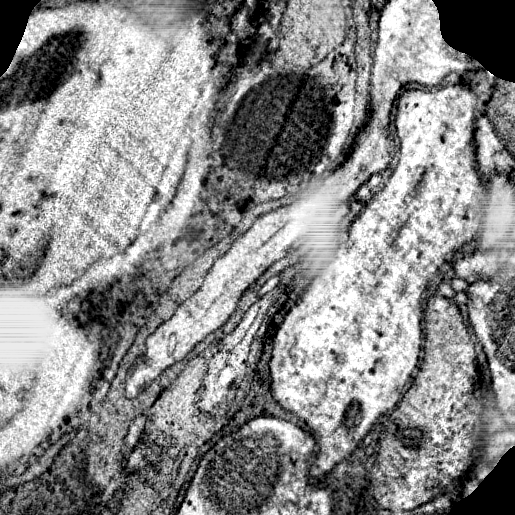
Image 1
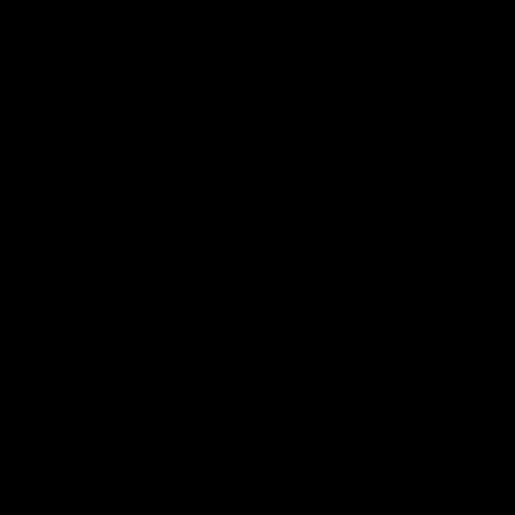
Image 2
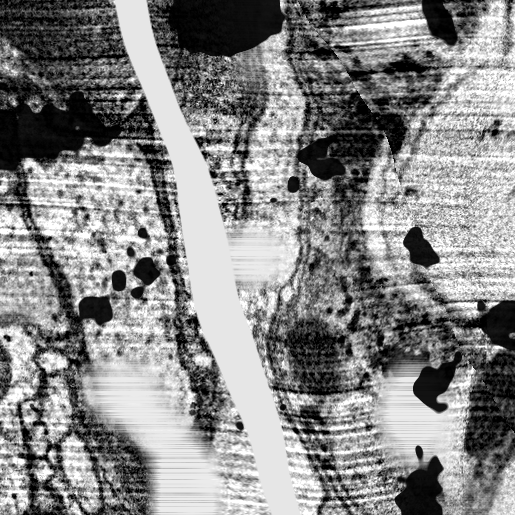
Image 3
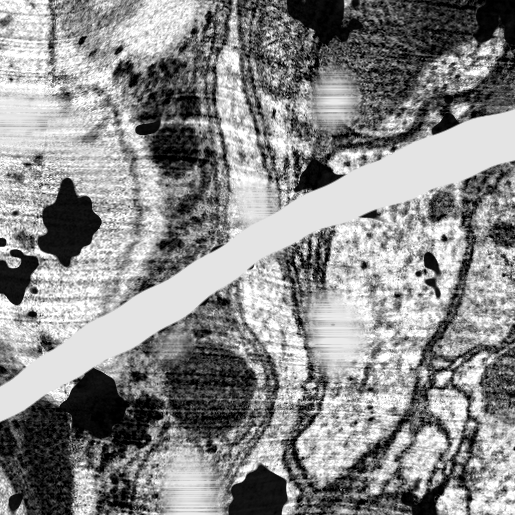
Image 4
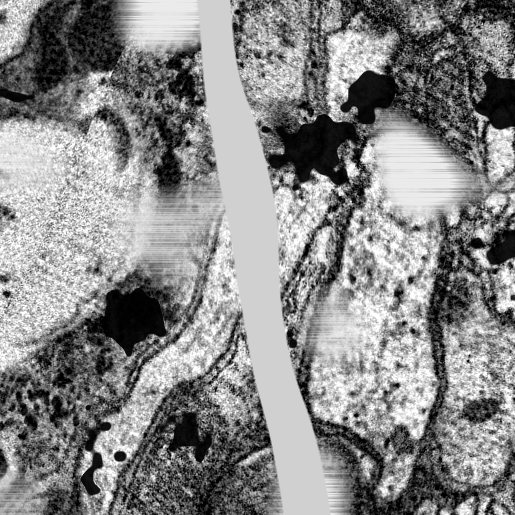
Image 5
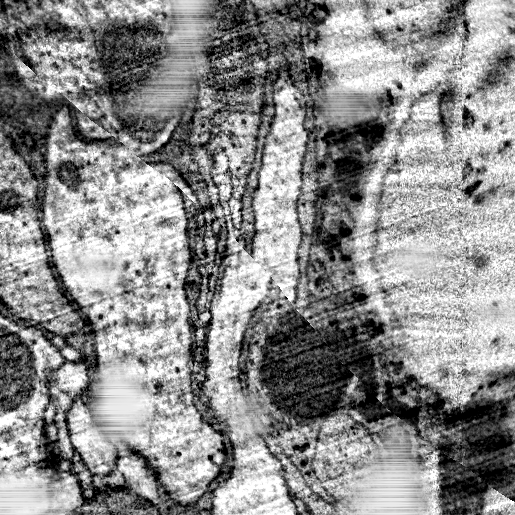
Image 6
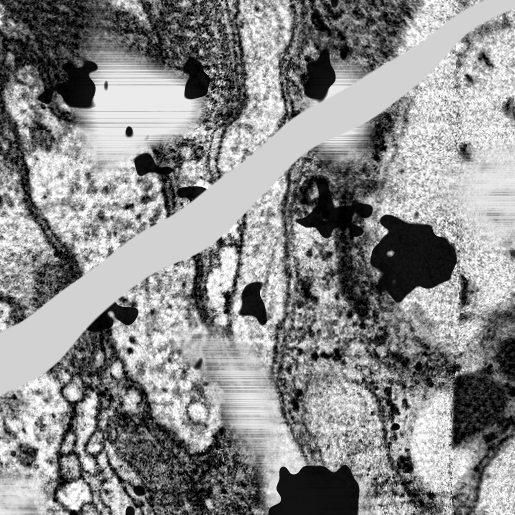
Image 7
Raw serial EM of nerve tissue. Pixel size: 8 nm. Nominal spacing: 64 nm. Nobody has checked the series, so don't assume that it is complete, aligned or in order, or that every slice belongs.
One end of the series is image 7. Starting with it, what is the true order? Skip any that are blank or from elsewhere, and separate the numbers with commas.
7, 5, 3, 4, 6, 1

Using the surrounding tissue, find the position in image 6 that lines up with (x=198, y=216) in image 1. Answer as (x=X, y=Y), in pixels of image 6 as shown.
(x=340, y=264)

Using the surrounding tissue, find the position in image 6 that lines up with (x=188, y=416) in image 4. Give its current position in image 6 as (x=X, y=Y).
(x=327, y=389)

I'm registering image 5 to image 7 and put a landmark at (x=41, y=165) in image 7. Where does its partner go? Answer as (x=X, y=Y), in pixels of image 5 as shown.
(x=418, y=428)

